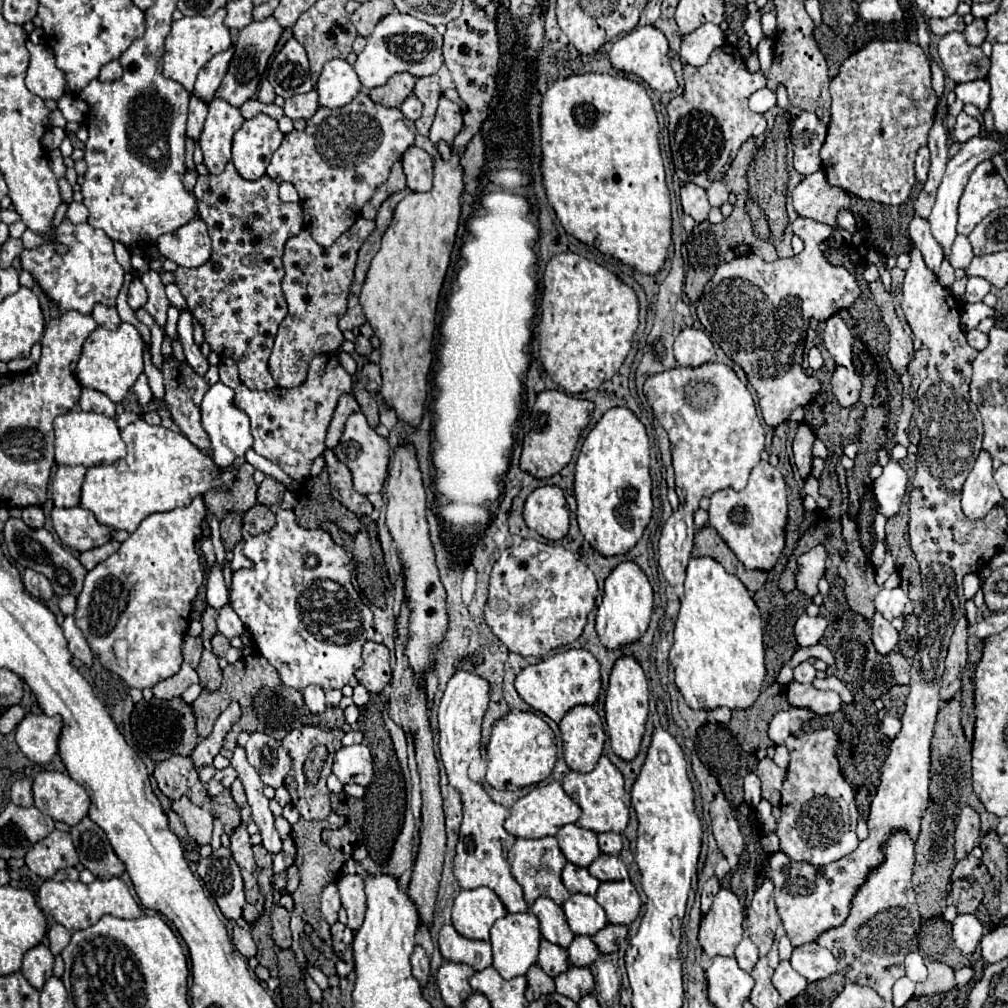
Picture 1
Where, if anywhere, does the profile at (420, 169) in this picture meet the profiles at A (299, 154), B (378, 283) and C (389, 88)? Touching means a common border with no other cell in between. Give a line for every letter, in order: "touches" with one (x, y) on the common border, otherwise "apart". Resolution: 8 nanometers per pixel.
A: touches (406, 151)
B: touches (432, 180)
C: apart

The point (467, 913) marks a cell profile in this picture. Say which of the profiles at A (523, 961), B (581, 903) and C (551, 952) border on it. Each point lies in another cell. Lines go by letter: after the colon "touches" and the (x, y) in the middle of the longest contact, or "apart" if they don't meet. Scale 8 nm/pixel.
A: touches (493, 924)
B: apart
C: apart

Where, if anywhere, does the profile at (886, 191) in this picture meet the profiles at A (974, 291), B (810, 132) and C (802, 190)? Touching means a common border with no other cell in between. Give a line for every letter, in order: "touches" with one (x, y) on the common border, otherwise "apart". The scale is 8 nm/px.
A: apart
B: touches (822, 145)
C: touches (834, 185)

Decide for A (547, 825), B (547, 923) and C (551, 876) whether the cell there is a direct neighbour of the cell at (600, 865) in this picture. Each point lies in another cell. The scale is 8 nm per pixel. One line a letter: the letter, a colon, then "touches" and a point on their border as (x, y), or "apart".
A: apart
B: apart
C: apart

